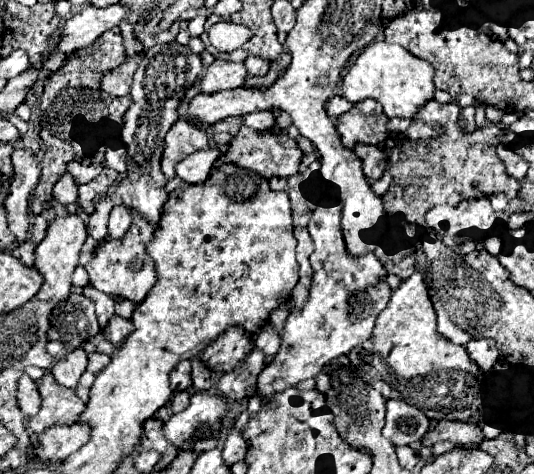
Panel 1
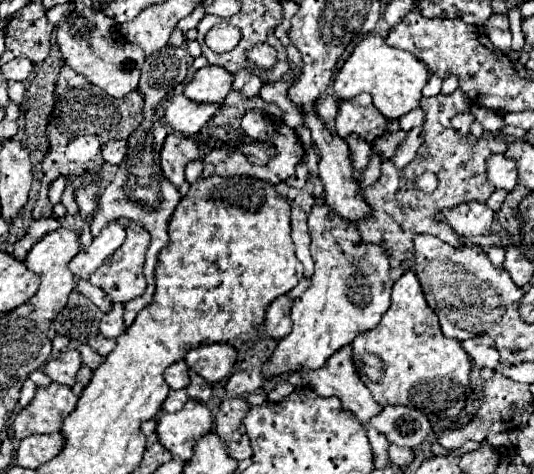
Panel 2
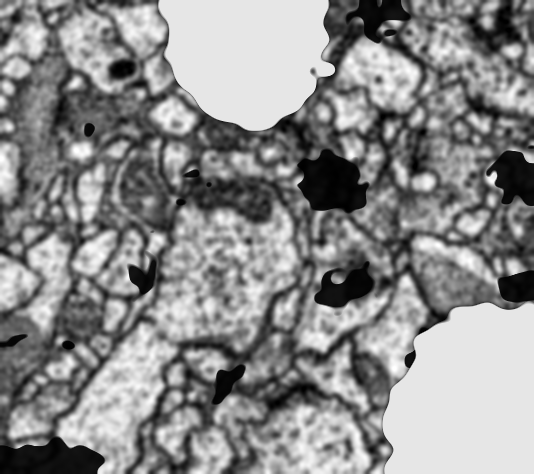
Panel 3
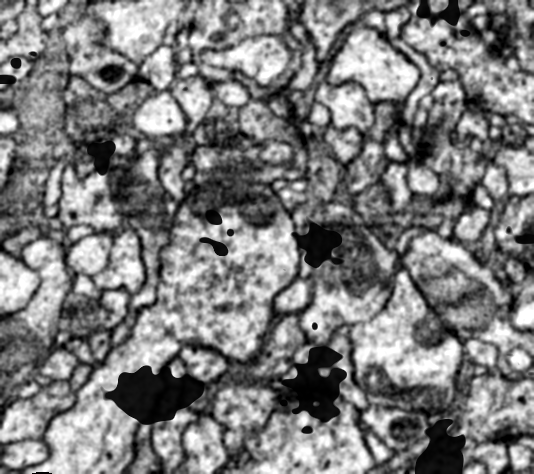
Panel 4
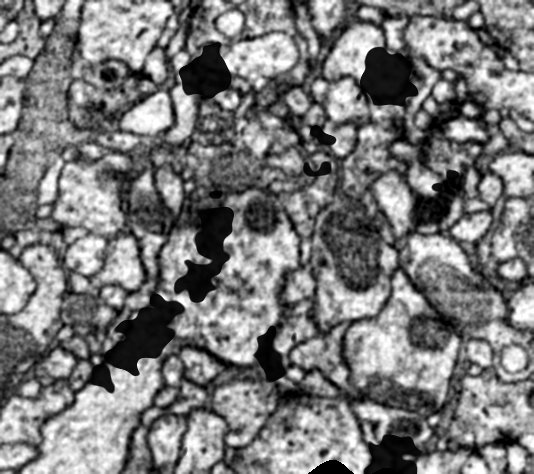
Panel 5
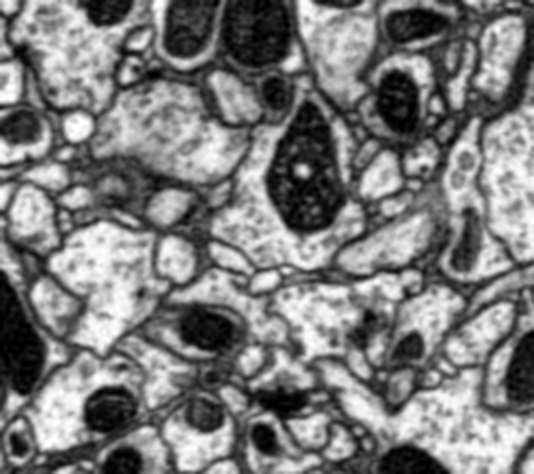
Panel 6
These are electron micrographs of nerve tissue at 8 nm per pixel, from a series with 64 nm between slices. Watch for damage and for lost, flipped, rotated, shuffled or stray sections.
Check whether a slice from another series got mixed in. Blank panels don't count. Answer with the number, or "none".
6

